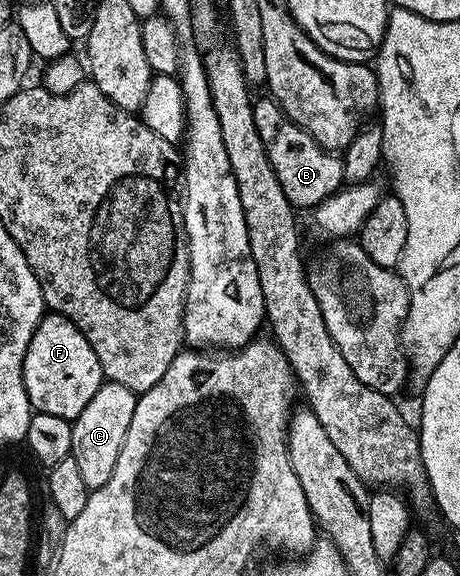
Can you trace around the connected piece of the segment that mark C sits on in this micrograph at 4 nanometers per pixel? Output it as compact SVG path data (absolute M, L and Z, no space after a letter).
M101 382L98 392L86 408L72 422L72 456L78 460L78 469L82 480L86 480L89 491L102 488L106 480L110 480L114 472L114 464L118 464L118 452L122 452L122 440L126 440L126 432L130 428L130 419L134 416L138 395L130 388L122 388L122 384Z

